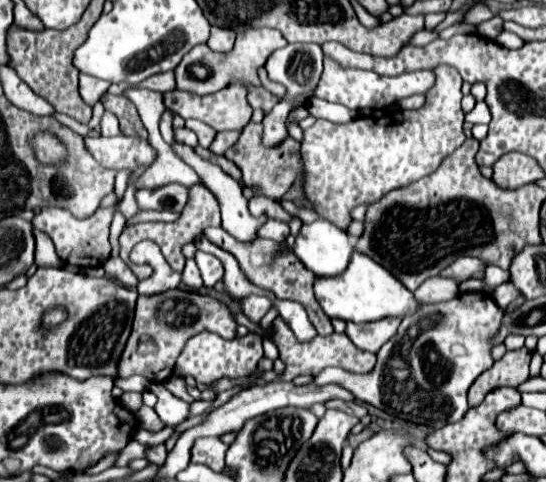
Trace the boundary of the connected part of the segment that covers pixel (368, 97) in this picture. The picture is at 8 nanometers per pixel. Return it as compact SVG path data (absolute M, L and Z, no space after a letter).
M325 59L325 71L315 89L315 95L325 101L341 103L349 109L383 109L387 105L393 105L397 99L403 99L415 93L425 93L431 85L433 85L431 71L415 71L415 73L405 73L405 75L394 77L377 76L372 71L341 69L337 67L337 63Z

